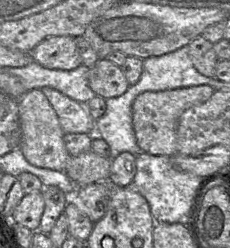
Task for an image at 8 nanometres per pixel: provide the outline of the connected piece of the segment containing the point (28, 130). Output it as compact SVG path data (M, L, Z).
M40 89L27 91L18 100L20 148L26 160L40 168L64 172L70 154L64 144L64 133L58 117Z

